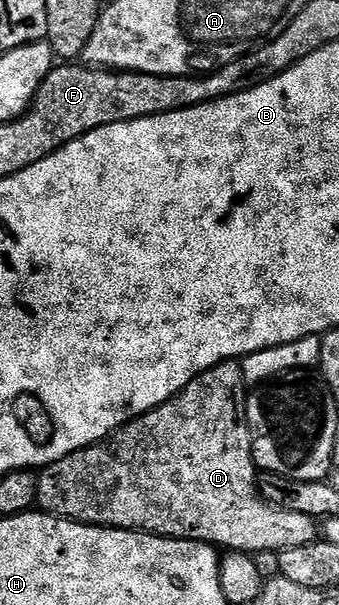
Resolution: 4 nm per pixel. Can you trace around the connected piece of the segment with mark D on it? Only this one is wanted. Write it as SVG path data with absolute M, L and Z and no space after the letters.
M224 361L203 371L170 401L122 425L98 445L75 451L40 470L37 505L55 517L66 517L84 525L126 529L180 541L202 541L234 553L281 554L291 547L314 545L319 539L318 518L277 509L261 498L246 400L245 376L237 361Z

